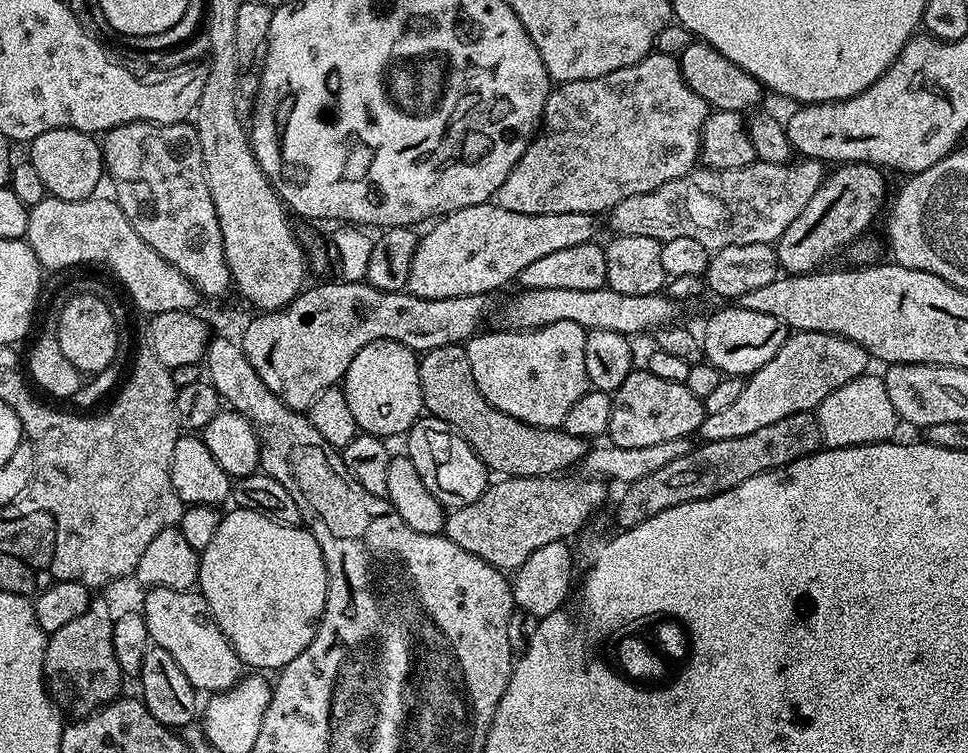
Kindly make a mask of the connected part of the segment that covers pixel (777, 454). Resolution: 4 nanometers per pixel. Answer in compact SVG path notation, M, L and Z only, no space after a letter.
M812 412L790 414L790 418L770 422L770 426L762 426L762 430L754 430L754 434L742 434L742 438L701 443L655 474L627 485L616 504L616 520L621 529L633 528L654 518L654 514L662 514L662 510L714 498L726 490L734 490L734 486L742 486L749 478L785 468L790 462L798 462L798 458L806 458L821 448L820 427Z

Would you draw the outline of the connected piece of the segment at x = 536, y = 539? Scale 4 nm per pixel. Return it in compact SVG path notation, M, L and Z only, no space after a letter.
M572 475L497 479L470 506L451 509L444 522L444 532L462 550L482 558L490 566L518 569L538 546L567 541L568 536L574 535L591 518L592 512L603 506L605 481Z

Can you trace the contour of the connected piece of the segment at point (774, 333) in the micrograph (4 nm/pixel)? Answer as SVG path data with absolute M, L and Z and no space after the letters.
M739 306L724 307L728 308L718 309L702 331L704 355L707 363L719 368L721 373L747 378L778 354L790 332L782 322L778 322L778 318L770 318L770 314L758 314L758 310L746 310Z

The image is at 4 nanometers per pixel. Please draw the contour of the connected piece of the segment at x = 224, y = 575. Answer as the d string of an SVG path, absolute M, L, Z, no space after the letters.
M233 507L231 511L228 513L225 511L221 515L218 530L214 530L214 539L211 540L210 546L206 546L200 552L198 591L208 603L208 609L214 618L214 622L238 654L241 665L248 667L249 664L252 667L249 669L252 670L268 670L264 668L279 670L290 662L294 662L294 658L298 658L298 654L302 654L302 650L306 650L306 646L310 646L310 642L316 637L316 628L324 613L326 594L328 593L328 571L326 570L326 562L322 558L322 546L318 546L314 534L309 532L307 527L295 524L279 524L278 521L270 519L266 514L258 514L254 510L246 510L245 508Z

